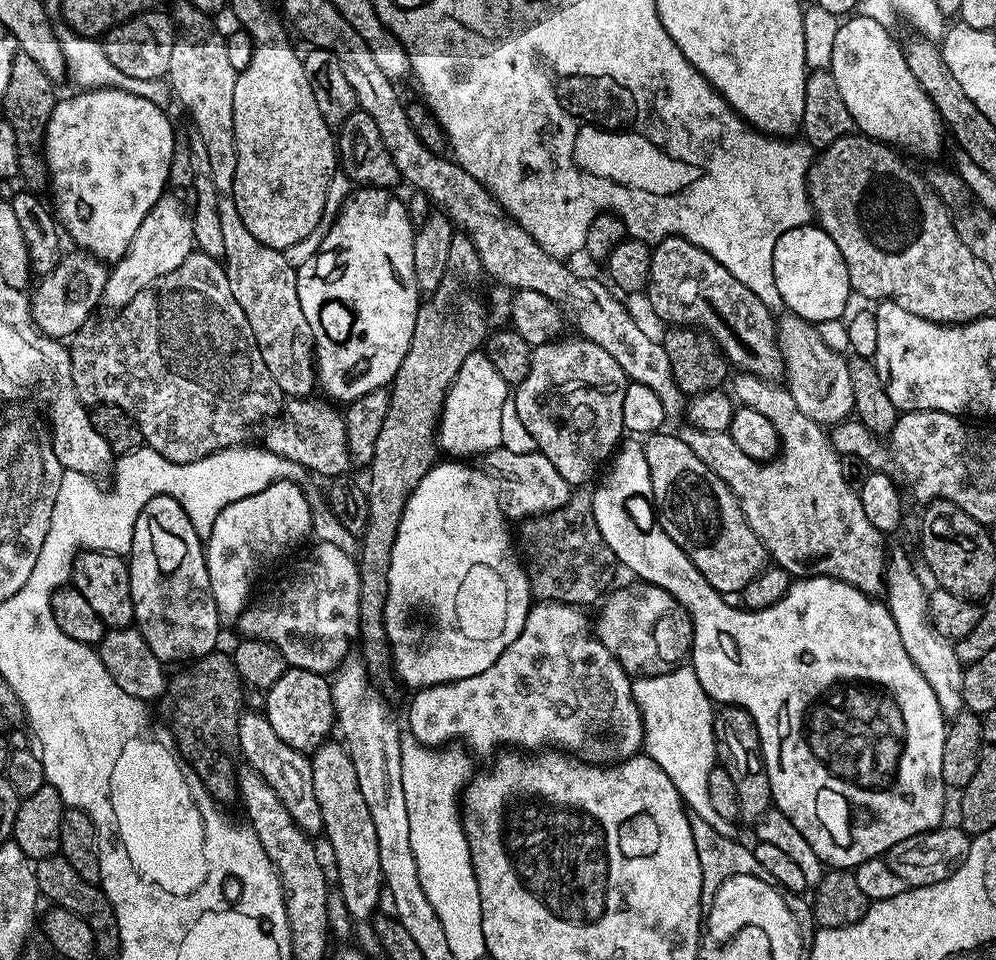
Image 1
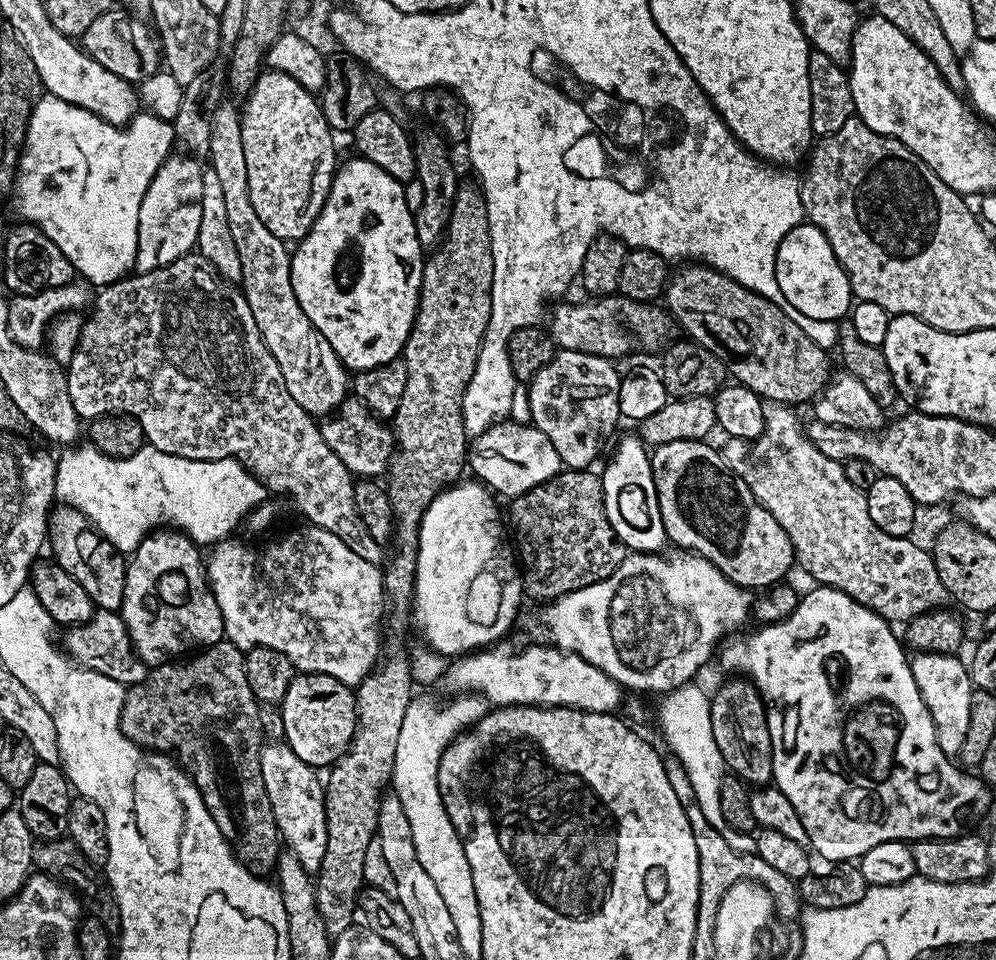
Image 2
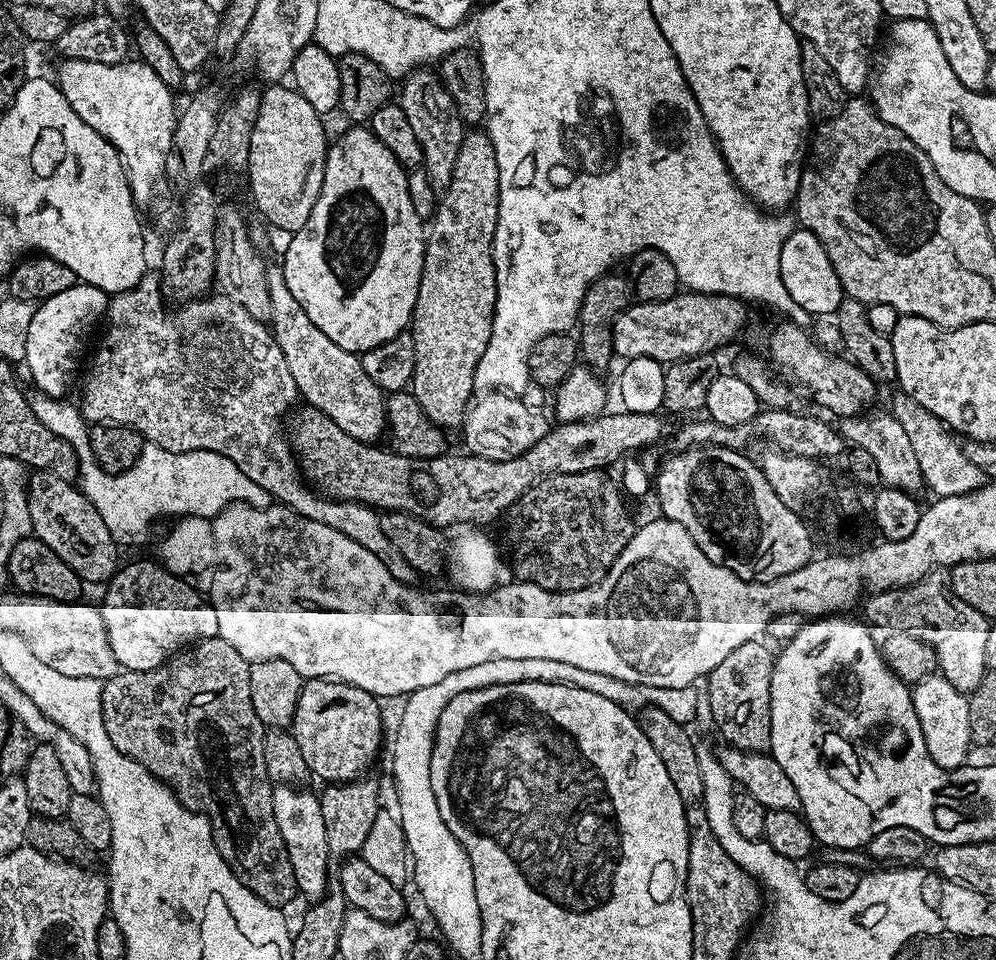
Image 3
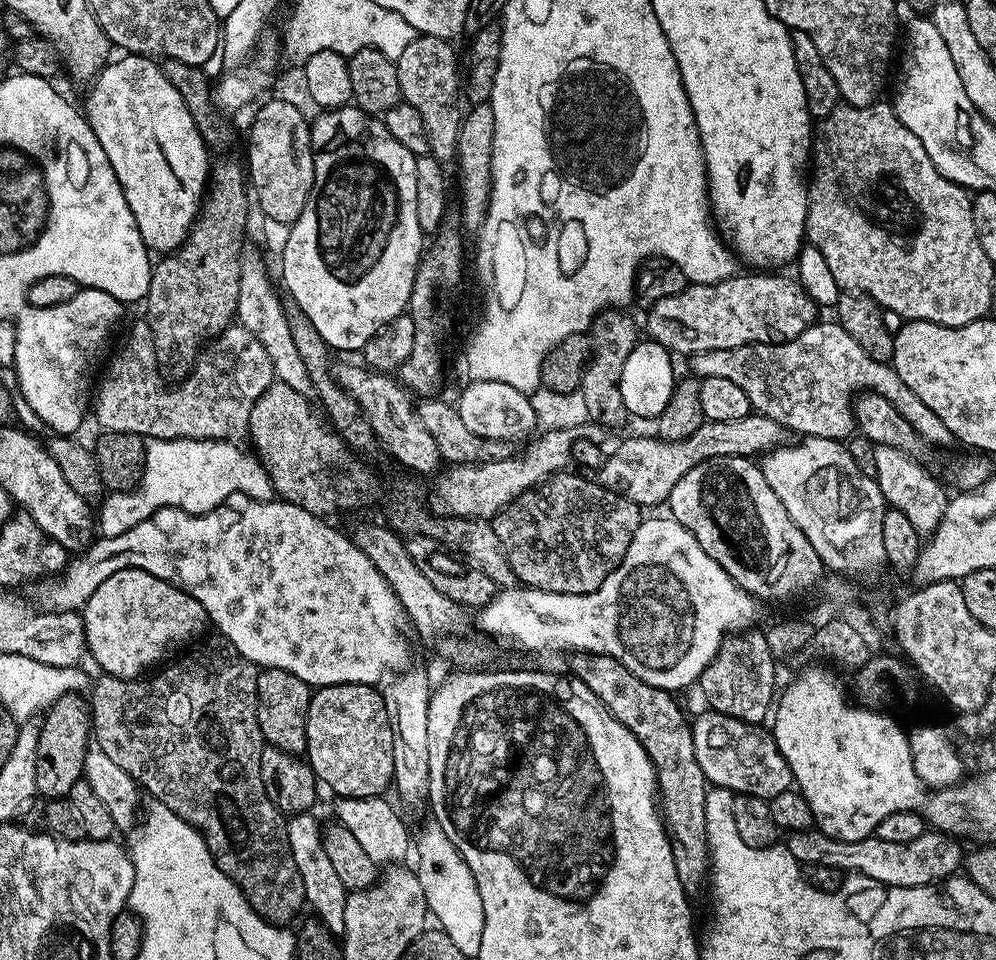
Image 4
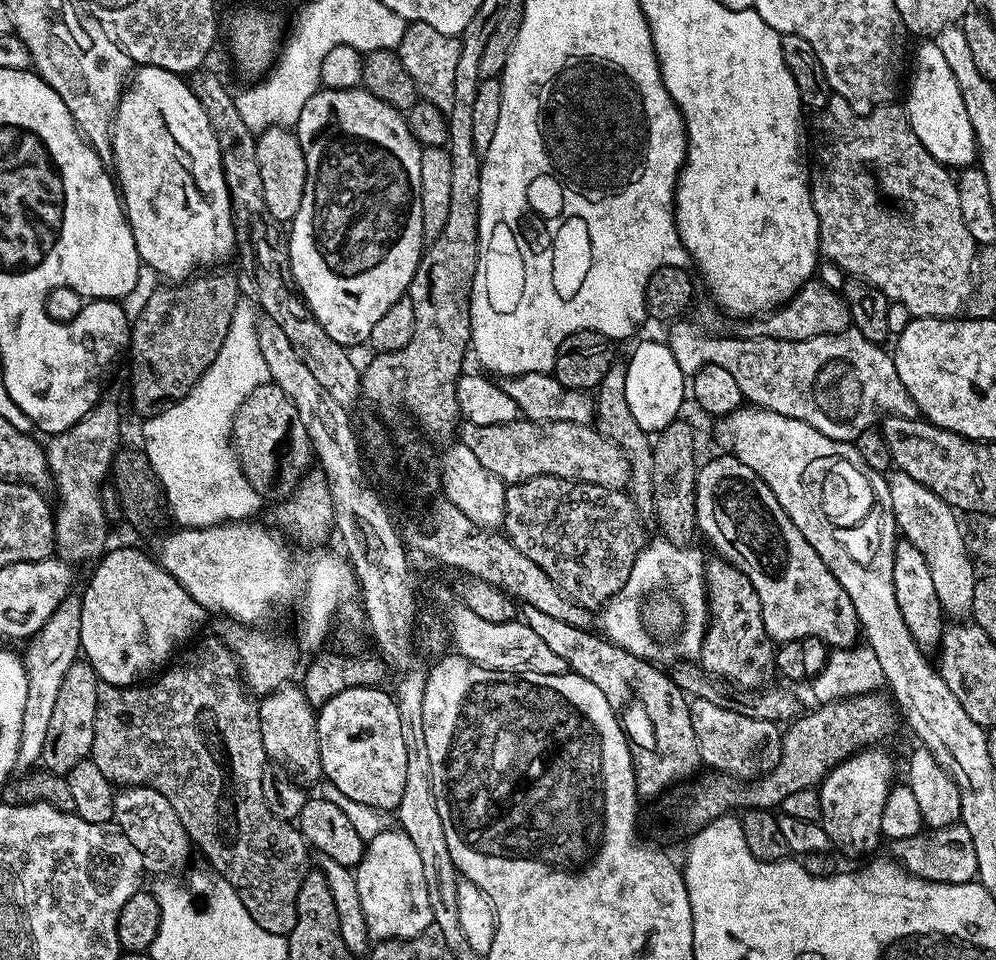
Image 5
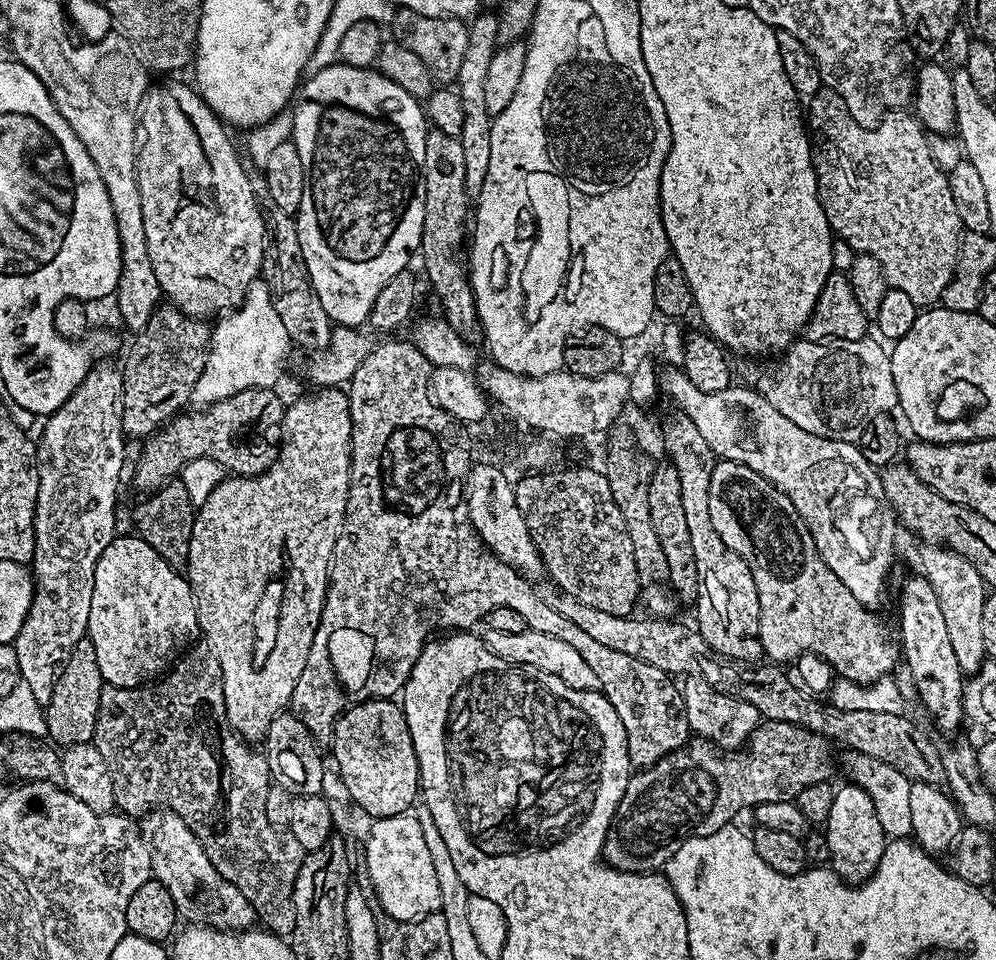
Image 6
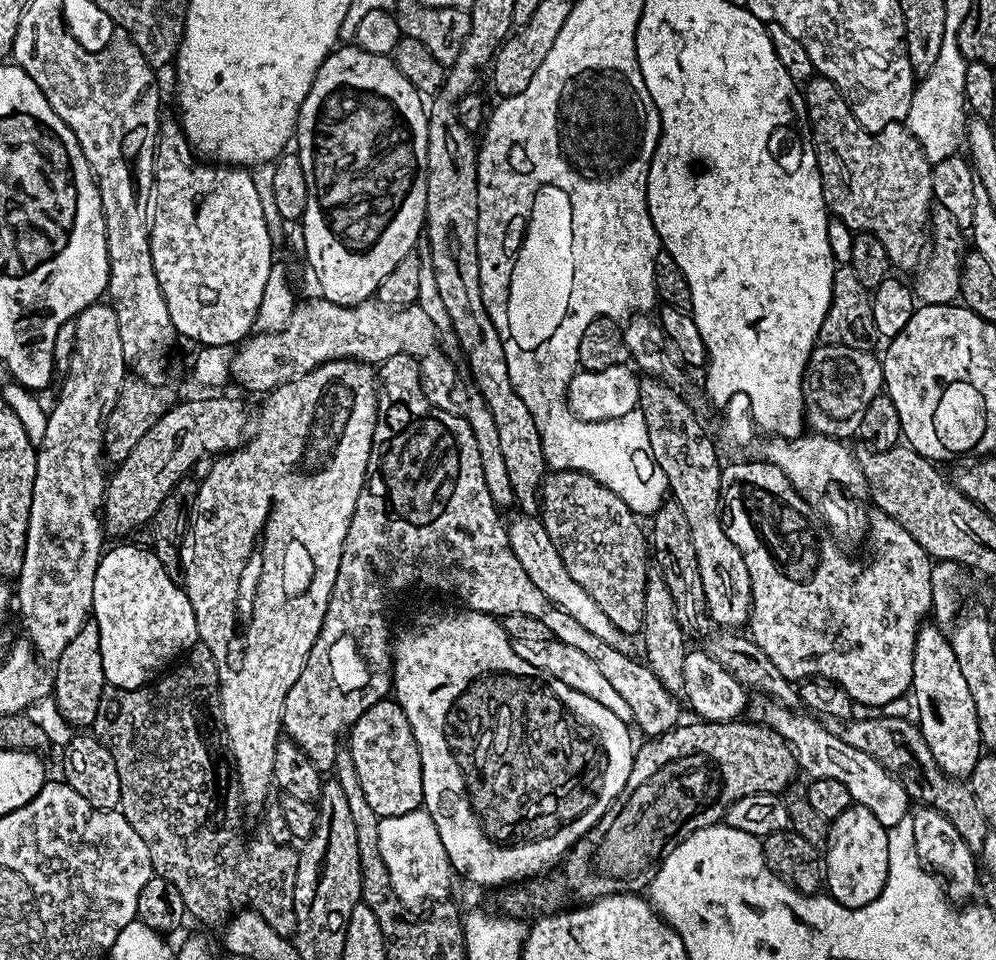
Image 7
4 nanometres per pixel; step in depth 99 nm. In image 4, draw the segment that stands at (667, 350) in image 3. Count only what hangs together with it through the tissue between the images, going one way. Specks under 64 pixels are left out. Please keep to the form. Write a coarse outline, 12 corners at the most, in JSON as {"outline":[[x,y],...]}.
{"outline":[[737,274],[651,305],[673,354],[782,344],[817,323],[796,278]]}

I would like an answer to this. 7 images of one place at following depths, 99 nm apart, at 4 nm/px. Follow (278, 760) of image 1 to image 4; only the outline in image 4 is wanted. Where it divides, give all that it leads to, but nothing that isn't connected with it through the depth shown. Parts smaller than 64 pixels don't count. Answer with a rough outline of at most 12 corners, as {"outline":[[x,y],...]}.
{"outline":[[289,815],[285,834],[315,919],[344,931],[348,889],[321,821]]}

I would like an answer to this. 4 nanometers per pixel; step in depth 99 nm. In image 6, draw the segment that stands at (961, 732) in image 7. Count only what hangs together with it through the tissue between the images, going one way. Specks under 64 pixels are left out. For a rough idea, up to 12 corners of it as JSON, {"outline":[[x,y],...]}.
{"outline":[[922,574],[900,600],[898,648],[944,732],[965,723],[966,674]]}

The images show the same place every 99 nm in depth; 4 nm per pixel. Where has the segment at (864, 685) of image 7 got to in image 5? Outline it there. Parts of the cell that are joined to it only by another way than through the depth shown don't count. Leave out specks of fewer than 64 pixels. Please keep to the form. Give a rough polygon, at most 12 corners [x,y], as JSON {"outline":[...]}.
{"outline":[[737,456],[696,473],[696,527],[750,578],[773,642],[862,629],[770,486]]}

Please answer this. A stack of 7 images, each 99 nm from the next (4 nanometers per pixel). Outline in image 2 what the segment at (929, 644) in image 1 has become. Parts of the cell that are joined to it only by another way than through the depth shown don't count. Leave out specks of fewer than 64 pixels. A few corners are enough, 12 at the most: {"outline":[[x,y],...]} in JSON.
{"outline":[[947,652],[910,660],[938,746],[959,757],[974,691],[968,665]]}

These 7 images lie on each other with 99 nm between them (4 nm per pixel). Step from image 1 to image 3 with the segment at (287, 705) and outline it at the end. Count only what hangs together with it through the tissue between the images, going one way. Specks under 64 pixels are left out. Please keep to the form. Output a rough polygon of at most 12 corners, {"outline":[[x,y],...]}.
{"outline":[[305,679],[290,731],[315,779],[359,780],[377,697]]}

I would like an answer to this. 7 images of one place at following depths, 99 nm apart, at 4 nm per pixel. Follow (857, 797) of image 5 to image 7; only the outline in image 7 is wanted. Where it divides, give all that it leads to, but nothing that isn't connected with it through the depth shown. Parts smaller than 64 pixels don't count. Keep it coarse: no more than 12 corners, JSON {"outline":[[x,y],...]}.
{"outline":[[868,808],[831,822],[827,895],[861,908],[888,877],[888,829]]}

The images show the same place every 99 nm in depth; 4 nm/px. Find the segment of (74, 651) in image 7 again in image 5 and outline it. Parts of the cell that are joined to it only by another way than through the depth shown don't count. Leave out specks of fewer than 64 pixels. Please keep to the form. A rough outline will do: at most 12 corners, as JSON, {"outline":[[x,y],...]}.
{"outline":[[77,659],[62,678],[43,767],[67,777],[92,755],[98,686]]}

